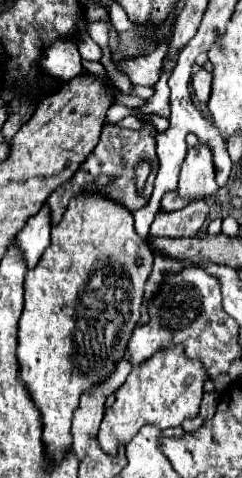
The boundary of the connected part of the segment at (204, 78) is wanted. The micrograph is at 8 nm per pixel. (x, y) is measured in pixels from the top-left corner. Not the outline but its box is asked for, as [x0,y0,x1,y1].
[192,69,212,103]

